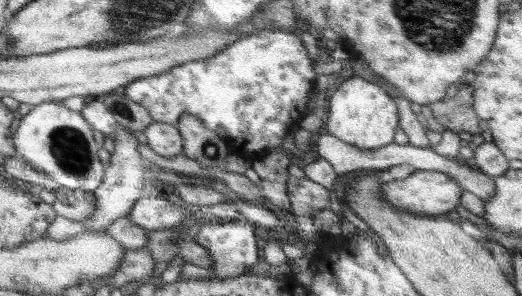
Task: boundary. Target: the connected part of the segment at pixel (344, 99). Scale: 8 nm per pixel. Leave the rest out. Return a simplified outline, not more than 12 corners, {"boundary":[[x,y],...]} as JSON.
{"boundary":[[358,75],[329,102],[325,132],[366,151],[393,143],[391,95]]}

